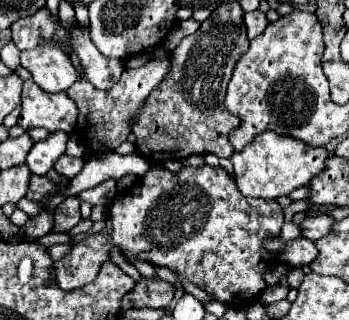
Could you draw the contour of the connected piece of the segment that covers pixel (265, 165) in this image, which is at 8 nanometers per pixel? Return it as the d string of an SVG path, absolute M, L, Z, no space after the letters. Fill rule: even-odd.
M263 132L243 150L235 150L231 162L235 166L235 182L243 196L249 198L277 198L287 196L299 186L307 186L313 176L325 168L327 150L321 146L309 146L291 136L281 136L277 132Z

